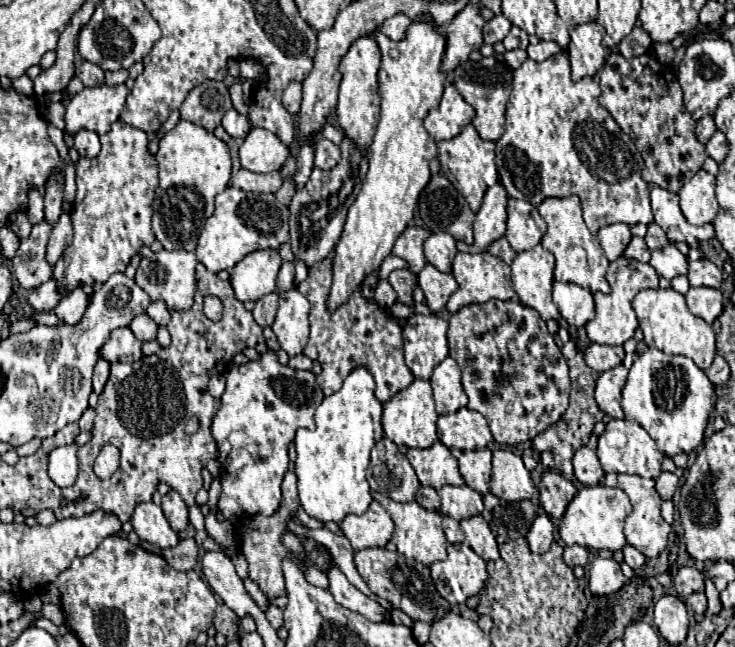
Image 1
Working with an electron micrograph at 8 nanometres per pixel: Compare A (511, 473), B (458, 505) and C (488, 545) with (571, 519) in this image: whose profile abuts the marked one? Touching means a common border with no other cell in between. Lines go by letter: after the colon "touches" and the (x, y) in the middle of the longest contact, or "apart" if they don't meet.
A: apart
B: apart
C: apart

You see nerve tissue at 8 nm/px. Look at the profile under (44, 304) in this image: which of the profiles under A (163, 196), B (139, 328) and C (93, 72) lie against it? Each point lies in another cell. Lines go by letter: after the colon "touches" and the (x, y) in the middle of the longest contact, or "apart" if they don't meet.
A: apart
B: apart
C: apart

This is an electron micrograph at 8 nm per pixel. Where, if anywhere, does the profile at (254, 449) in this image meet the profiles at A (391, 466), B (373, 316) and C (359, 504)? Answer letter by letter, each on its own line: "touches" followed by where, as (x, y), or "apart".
A: apart
B: touches (319, 386)
C: touches (313, 419)

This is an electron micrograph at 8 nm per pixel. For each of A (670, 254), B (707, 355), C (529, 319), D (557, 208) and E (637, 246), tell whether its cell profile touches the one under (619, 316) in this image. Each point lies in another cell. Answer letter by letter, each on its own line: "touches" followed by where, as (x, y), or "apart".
A: touches (654, 269)
B: touches (632, 301)
C: apart
D: touches (607, 282)
E: touches (635, 259)

